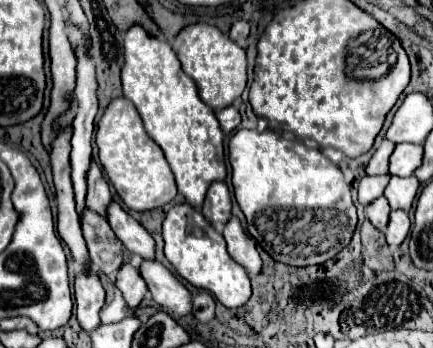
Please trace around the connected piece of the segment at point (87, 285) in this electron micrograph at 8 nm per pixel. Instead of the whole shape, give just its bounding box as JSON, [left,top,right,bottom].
[75,272,105,332]

